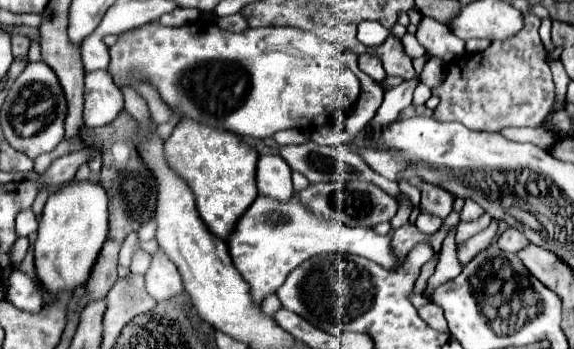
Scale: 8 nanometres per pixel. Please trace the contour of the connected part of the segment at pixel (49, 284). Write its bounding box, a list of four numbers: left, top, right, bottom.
[35,181,107,293]

